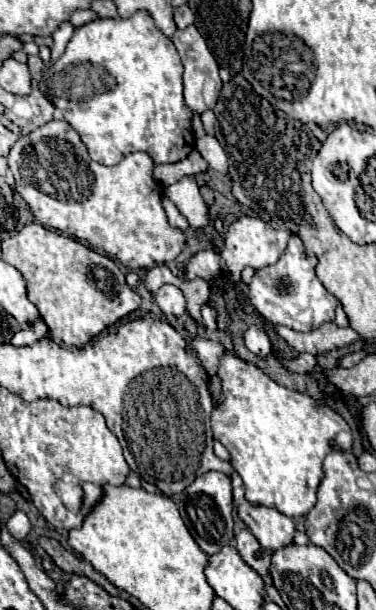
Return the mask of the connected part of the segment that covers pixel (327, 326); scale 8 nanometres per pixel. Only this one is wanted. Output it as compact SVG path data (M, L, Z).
M324 322L316 330L310 330L310 332L296 332L284 326L274 326L274 328L292 348L296 348L298 352L310 352L314 356L334 348L344 348L360 340L356 330L352 330L350 326L342 328L336 322Z

